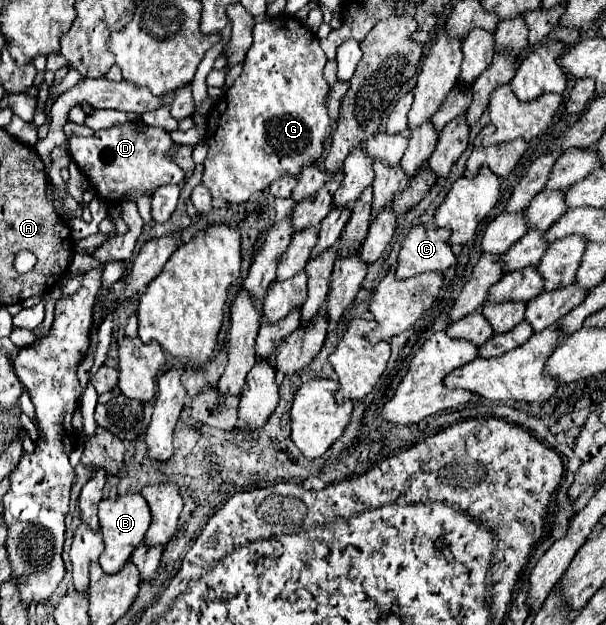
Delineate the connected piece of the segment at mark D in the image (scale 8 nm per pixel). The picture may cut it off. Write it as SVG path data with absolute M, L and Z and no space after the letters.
M142 121L102 129L90 137L70 137L70 157L106 201L120 201L136 189L150 193L156 187L180 183L184 179L184 171L166 155L170 147L172 139L168 131L150 127Z

